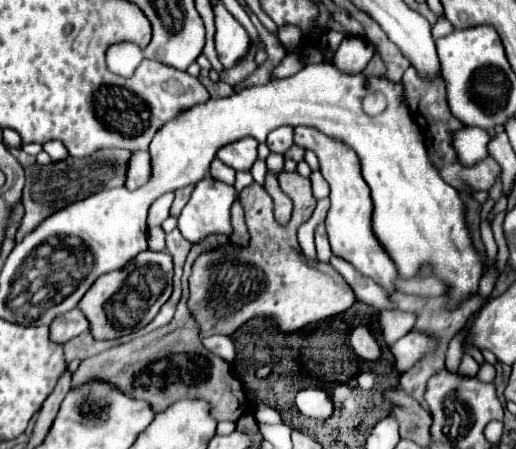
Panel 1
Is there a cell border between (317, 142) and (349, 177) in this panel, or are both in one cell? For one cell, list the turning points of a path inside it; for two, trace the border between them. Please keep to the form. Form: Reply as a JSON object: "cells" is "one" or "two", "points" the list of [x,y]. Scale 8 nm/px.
{"cells":"one","points":[[338,154]]}

